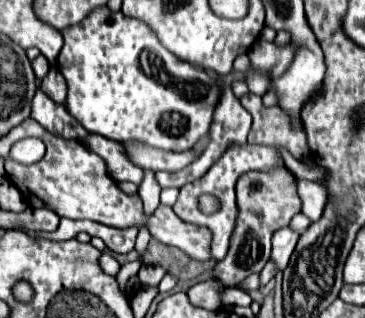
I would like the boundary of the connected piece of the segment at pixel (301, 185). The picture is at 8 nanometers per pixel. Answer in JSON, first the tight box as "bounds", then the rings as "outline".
{"bounds":[298,180,326,220],"outline":[[[298,180],[298,196],[302,198],[300,214],[304,214],[310,220],[318,220],[326,204],[326,188],[316,182]]]}

